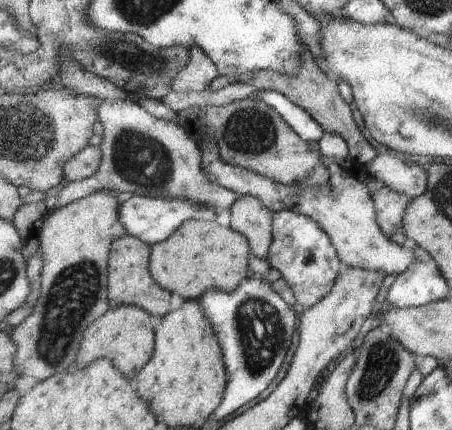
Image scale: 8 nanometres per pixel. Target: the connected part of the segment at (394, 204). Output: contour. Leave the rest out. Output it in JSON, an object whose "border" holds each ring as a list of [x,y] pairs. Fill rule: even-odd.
{"border":[[[371,176],[367,180],[367,190],[373,198],[379,228],[386,237],[391,238],[391,234],[402,227],[403,213],[410,199],[391,190],[382,180]]]}

